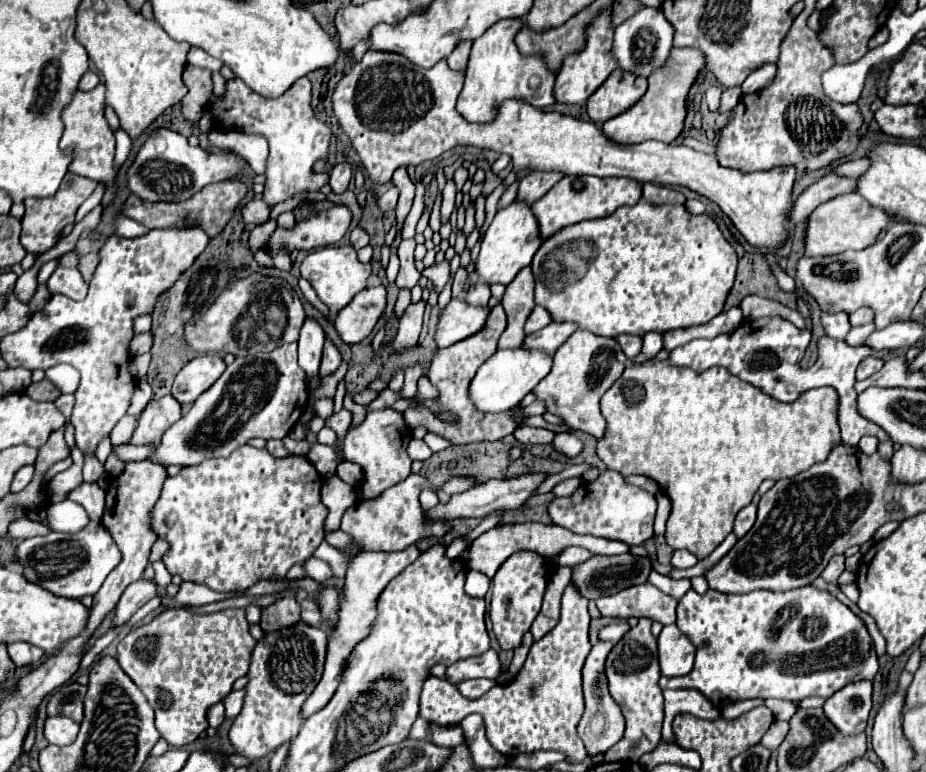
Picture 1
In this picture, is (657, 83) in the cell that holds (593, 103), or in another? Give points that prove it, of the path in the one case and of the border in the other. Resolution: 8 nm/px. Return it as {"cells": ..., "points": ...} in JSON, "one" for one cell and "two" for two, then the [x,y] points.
{"cells":"two","points":[[600,125],[604,124],[608,119],[624,113],[626,109],[637,103],[638,99],[647,91],[647,78]]}

